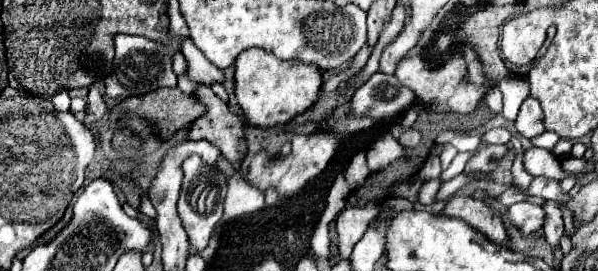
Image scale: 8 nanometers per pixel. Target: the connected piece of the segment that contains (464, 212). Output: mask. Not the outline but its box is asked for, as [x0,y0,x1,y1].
[441,195,507,245]

